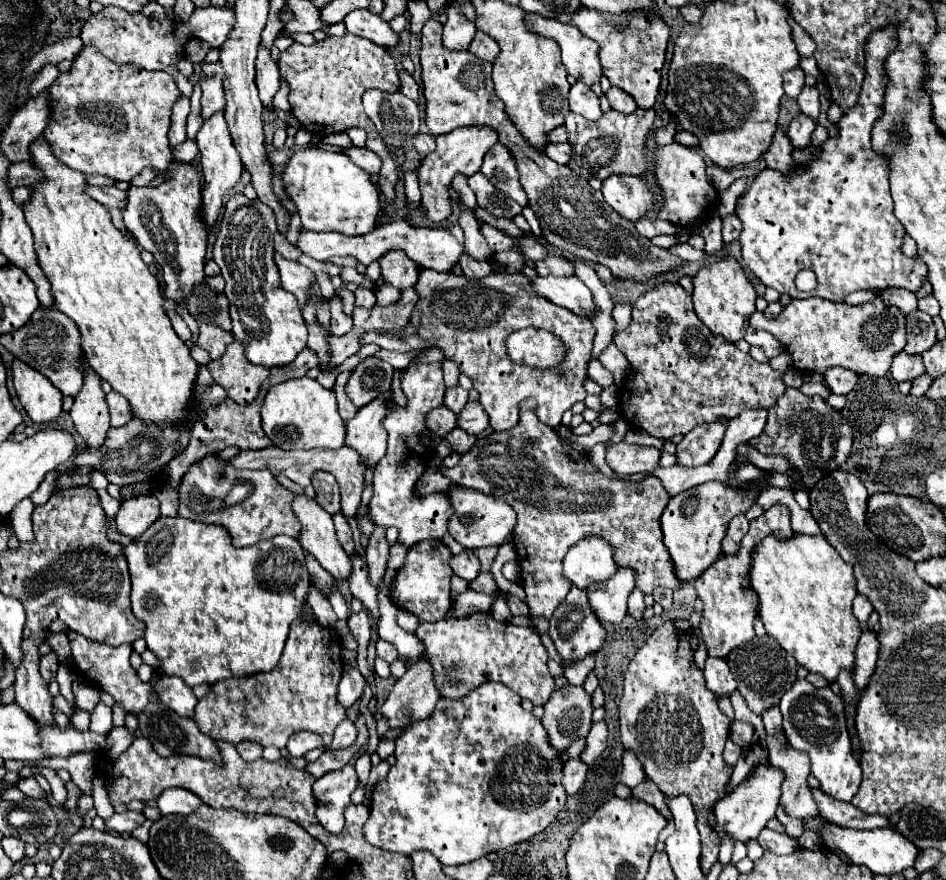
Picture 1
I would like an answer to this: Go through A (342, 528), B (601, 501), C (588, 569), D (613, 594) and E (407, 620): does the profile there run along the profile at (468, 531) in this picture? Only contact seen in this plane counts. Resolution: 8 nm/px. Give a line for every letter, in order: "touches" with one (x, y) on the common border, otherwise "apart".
A: apart
B: touches (495, 496)
C: apart
D: apart
E: apart

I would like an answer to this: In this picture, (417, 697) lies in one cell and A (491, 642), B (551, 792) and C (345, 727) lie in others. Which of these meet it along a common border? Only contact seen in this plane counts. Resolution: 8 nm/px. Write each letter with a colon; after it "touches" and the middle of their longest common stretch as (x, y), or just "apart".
A: touches (433, 673)
B: touches (427, 717)
C: apart

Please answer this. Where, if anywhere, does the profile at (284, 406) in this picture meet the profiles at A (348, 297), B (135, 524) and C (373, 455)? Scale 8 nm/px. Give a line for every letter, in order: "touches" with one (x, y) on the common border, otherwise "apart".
A: apart
B: apart
C: touches (345, 433)

